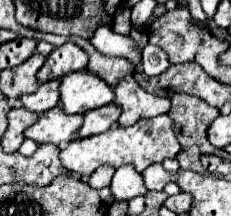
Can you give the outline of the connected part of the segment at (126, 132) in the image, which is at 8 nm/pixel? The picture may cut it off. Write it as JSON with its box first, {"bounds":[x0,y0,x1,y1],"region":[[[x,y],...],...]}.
{"bounds":[59,114,181,178],"region":[[[163,114],[139,120],[129,128],[113,126],[109,132],[103,132],[99,136],[89,136],[85,140],[73,140],[73,142],[69,142],[69,146],[65,150],[59,152],[59,158],[61,158],[63,168],[67,168],[69,172],[81,174],[81,178],[87,178],[91,172],[95,172],[103,164],[109,164],[115,168],[133,164],[137,168],[137,172],[141,174],[149,164],[163,162],[167,156],[175,158],[179,150],[181,150],[181,146],[173,132],[173,120],[169,118],[169,114]]]}

